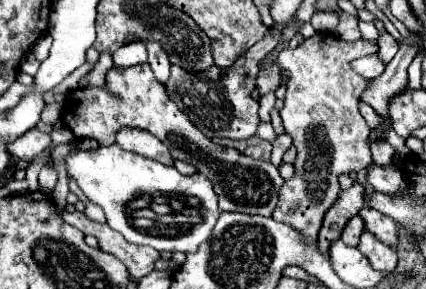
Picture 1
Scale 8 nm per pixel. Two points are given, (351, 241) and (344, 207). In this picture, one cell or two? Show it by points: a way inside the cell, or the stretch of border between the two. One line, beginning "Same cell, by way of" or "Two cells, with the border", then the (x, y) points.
Two cells, with the border (340, 238), (340, 235), (343, 233), (345, 224), (352, 217), (359, 215)

